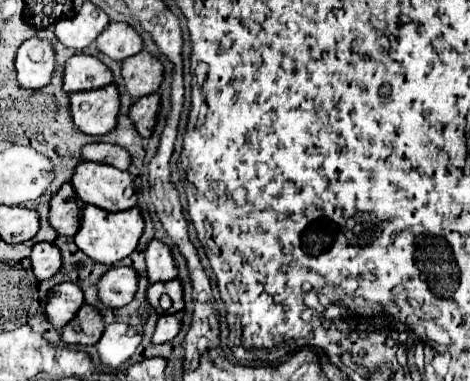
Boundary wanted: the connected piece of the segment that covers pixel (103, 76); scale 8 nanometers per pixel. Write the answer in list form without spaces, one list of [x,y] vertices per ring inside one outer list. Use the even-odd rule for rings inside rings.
[[[74,55],[66,63],[66,71],[64,71],[64,91],[66,93],[100,89],[112,81],[114,81],[112,71],[98,57]]]

